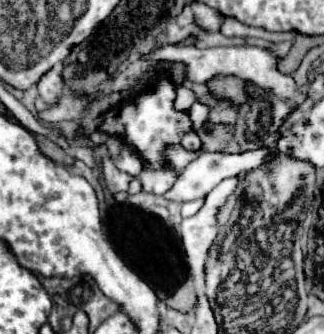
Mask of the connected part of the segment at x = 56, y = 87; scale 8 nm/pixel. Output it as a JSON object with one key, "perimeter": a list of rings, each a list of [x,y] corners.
{"perimeter":[[[58,68],[48,70],[38,82],[38,92],[40,92],[40,96],[46,104],[54,104],[56,96],[62,94],[62,90],[64,90],[64,84],[60,80],[60,70]]]}

